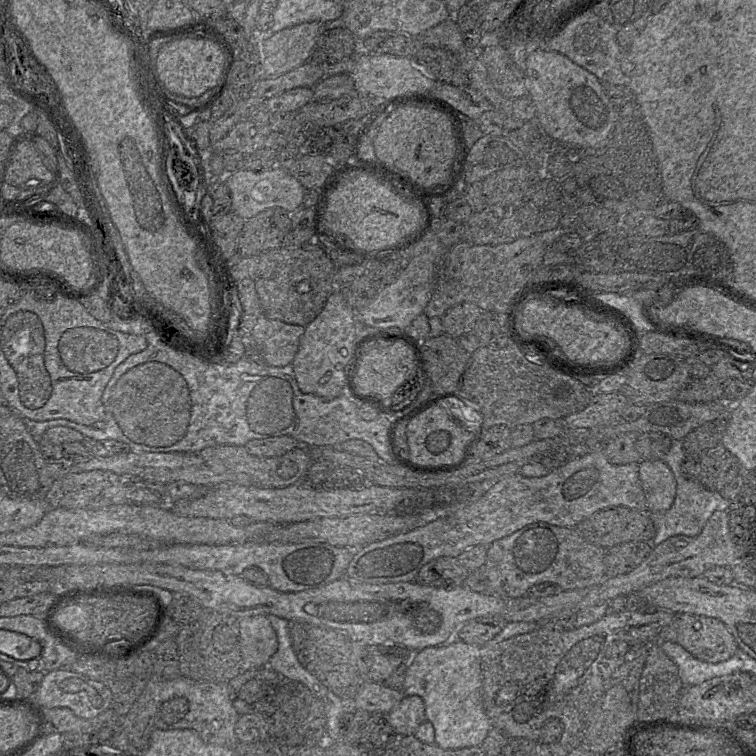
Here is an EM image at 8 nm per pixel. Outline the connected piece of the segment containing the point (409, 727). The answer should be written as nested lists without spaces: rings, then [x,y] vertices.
[[[404,695],[399,704],[387,714],[387,718],[397,735],[414,735],[426,721],[424,701],[417,695]]]

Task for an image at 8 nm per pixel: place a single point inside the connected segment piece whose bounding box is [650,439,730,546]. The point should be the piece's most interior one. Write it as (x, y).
(693, 505)

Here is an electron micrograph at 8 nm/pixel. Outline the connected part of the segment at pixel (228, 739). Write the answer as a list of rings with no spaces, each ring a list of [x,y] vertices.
[[[153,675],[129,712],[123,716],[123,727],[132,747],[147,750],[150,735],[156,729],[195,730],[205,743],[234,748],[238,739],[235,725],[240,715],[232,705],[228,683],[195,681],[185,676],[165,680]]]

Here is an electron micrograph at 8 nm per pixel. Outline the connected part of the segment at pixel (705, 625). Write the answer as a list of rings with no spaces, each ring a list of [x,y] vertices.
[[[693,614],[675,615],[655,643],[666,641],[679,644],[697,659],[709,663],[725,662],[739,650],[734,635],[723,622]]]

